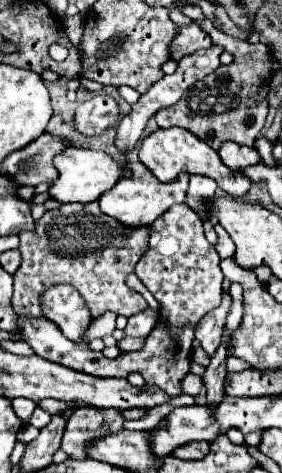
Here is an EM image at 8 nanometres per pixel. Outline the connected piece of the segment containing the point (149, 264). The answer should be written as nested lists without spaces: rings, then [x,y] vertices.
[[[186,204],[172,206],[166,214],[162,214],[162,218],[158,218],[158,222],[154,222],[150,248],[136,266],[136,276],[162,306],[160,322],[150,332],[142,350],[120,354],[118,358],[110,360],[102,352],[94,352],[84,344],[70,342],[54,326],[54,322],[46,318],[18,318],[22,326],[22,336],[40,358],[46,358],[50,362],[62,364],[66,362],[62,358],[68,358],[68,368],[100,378],[126,378],[130,372],[140,372],[148,386],[158,386],[164,392],[178,396],[182,394],[180,380],[188,374],[190,366],[190,348],[194,340],[192,328],[206,312],[220,306],[222,300],[224,276],[218,264],[220,258],[214,246],[204,236],[202,218],[198,218],[198,214]]]

